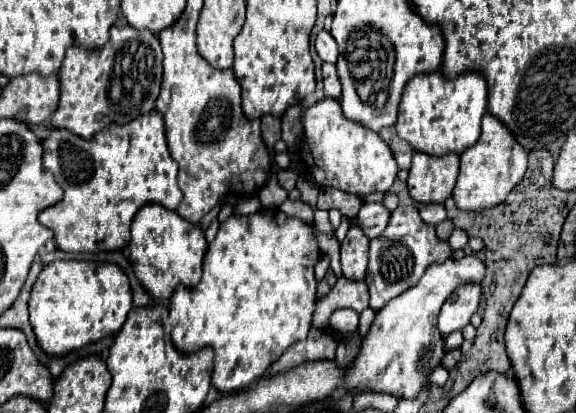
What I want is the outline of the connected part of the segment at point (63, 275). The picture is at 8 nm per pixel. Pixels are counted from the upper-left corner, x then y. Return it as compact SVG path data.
M54 261L38 275L28 301L30 325L42 351L66 355L122 329L132 309L128 277L118 265L88 261Z

